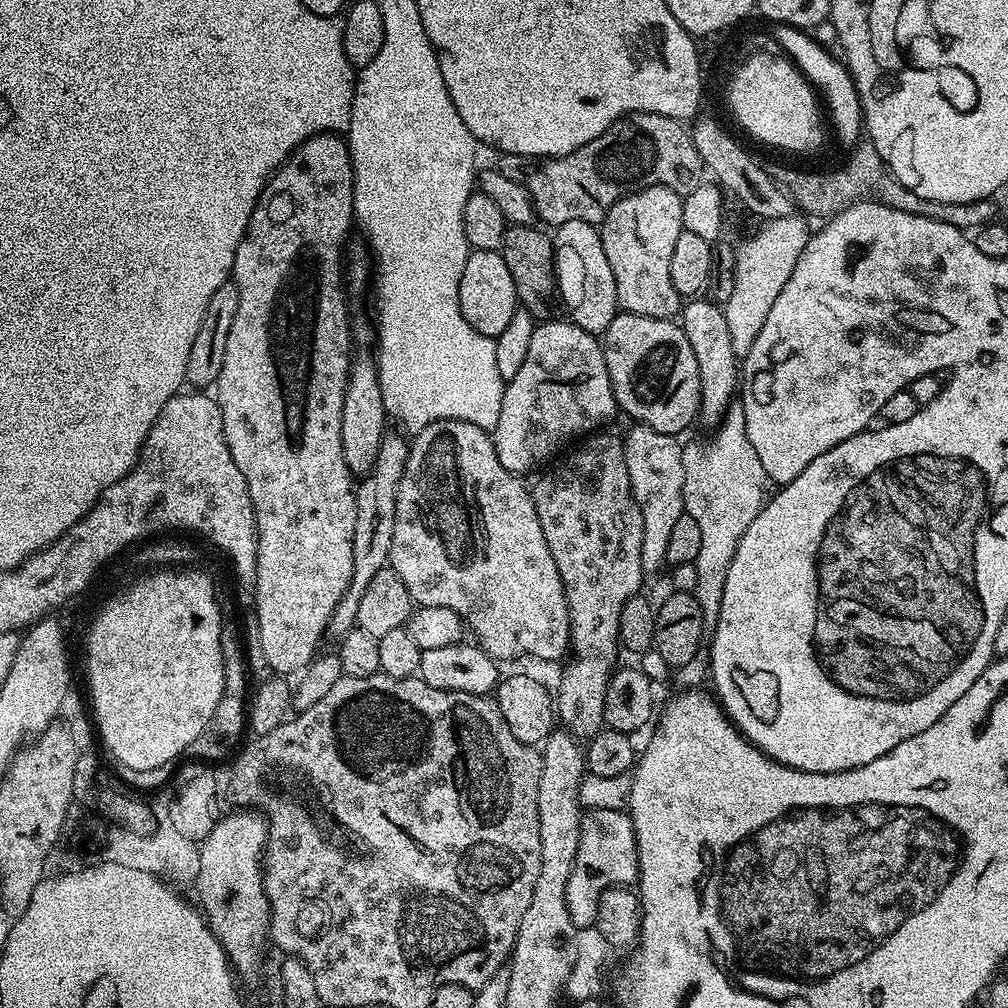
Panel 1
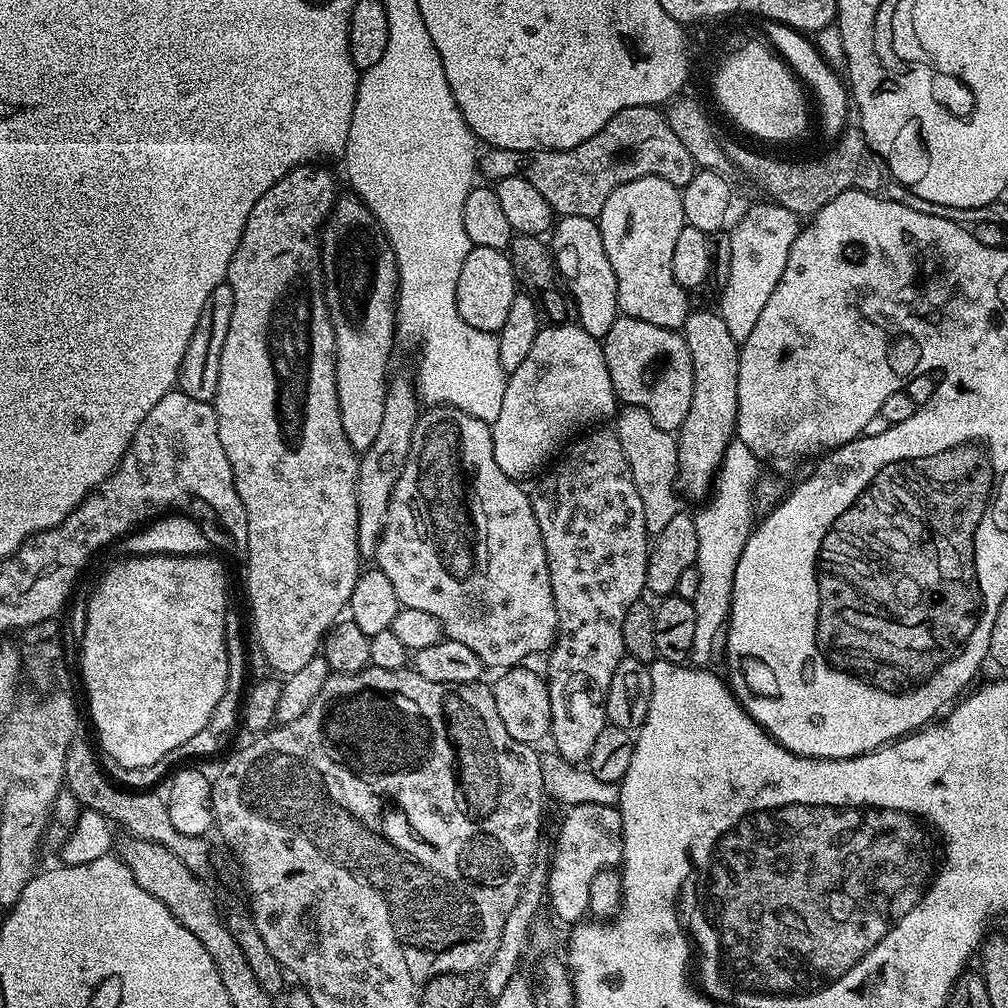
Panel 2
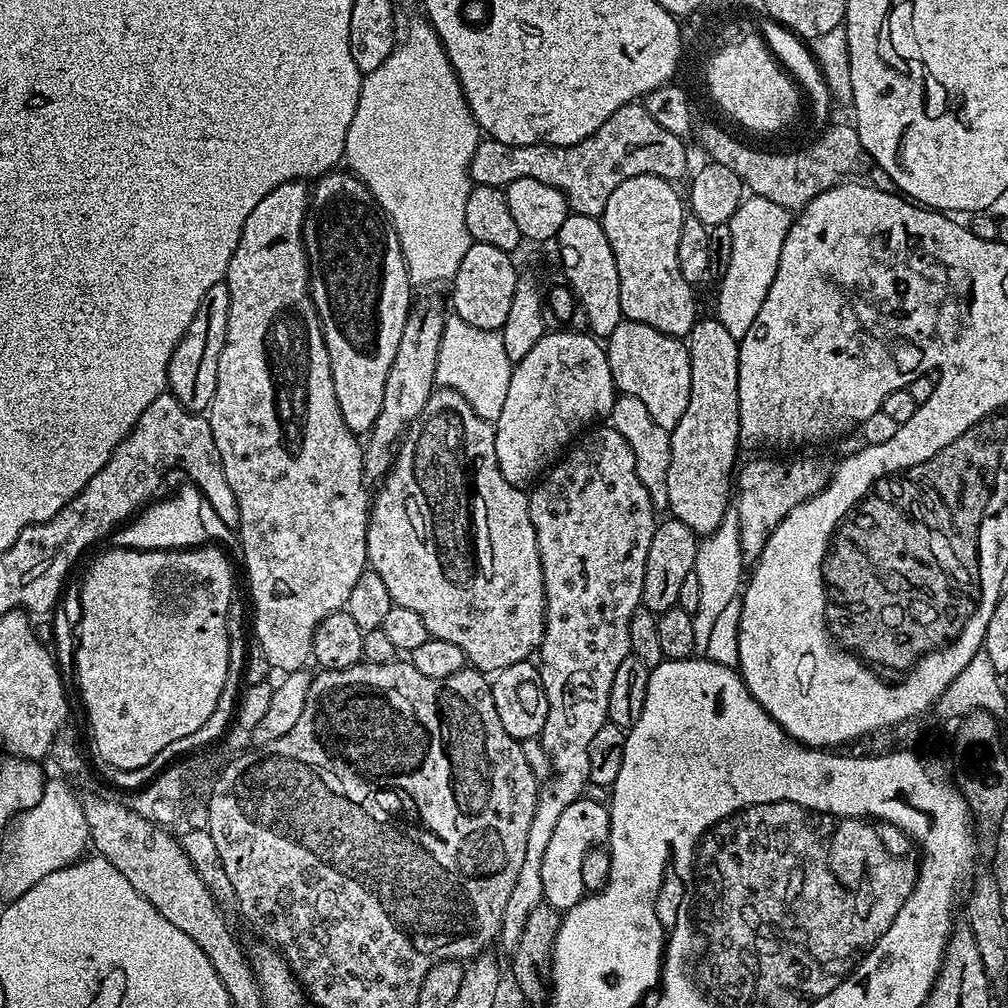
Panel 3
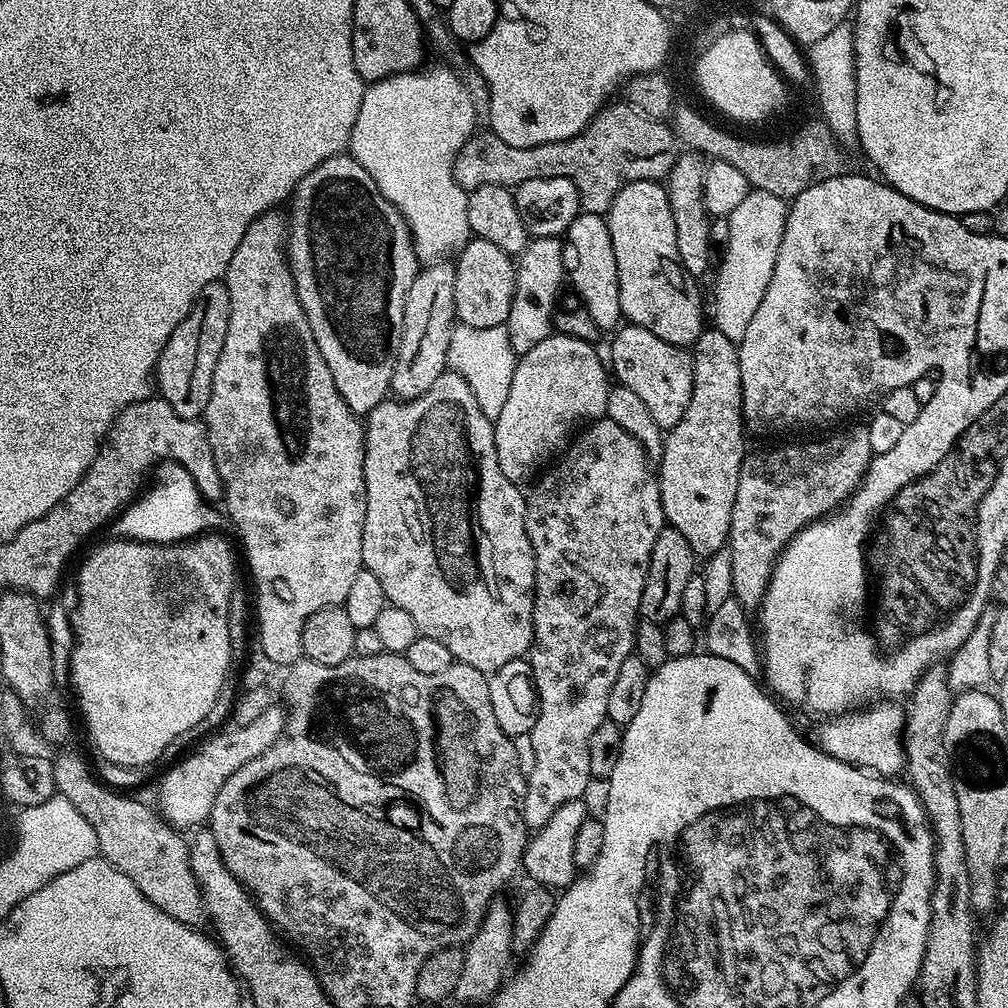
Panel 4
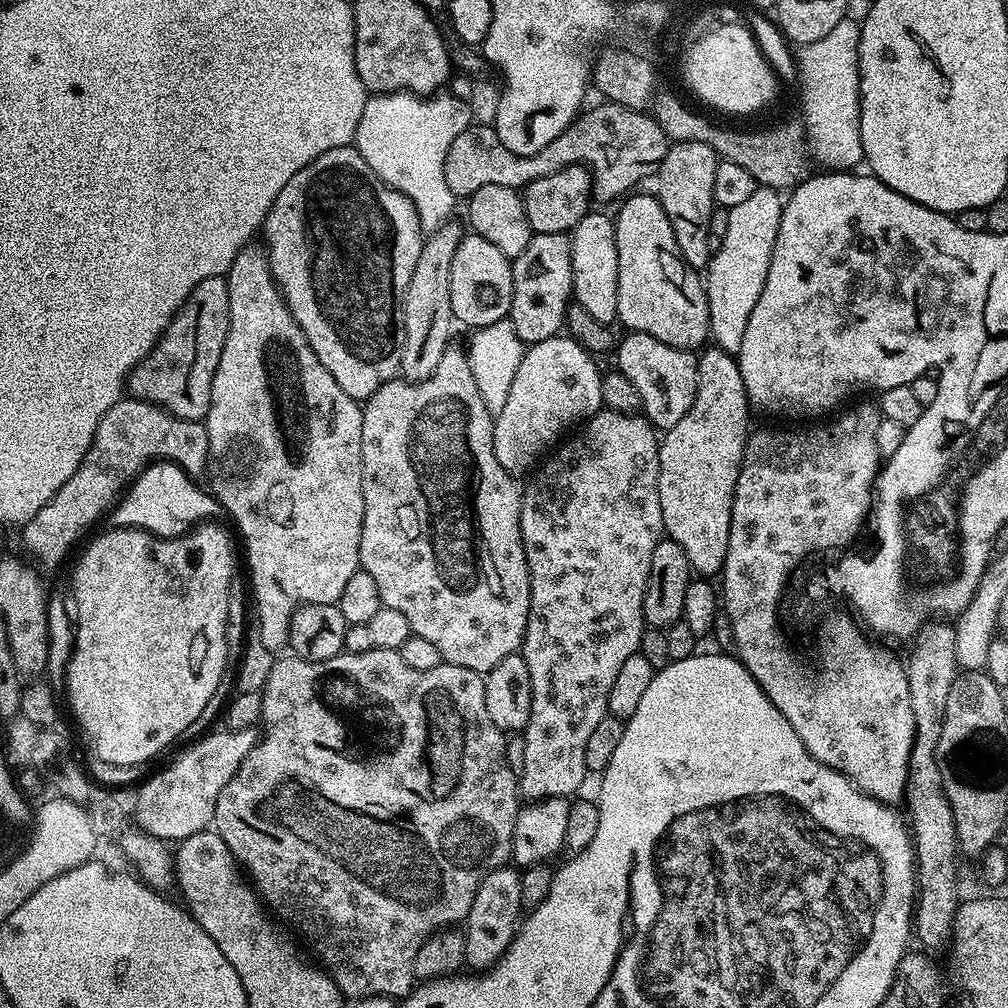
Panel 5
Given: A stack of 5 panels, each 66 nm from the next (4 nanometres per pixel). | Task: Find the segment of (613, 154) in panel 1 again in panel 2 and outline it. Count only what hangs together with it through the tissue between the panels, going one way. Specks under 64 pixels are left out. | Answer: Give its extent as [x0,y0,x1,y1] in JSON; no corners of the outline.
[482,106,698,217]

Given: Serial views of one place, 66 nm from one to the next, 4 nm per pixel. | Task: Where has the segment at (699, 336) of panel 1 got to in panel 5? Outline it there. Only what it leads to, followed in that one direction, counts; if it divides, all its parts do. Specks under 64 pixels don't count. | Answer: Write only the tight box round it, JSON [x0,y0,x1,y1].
[658,346,750,578]

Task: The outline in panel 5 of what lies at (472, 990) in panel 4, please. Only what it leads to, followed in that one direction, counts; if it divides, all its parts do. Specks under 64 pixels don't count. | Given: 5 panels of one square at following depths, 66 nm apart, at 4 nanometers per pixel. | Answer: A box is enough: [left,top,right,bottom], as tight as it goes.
[464,866,524,972]

